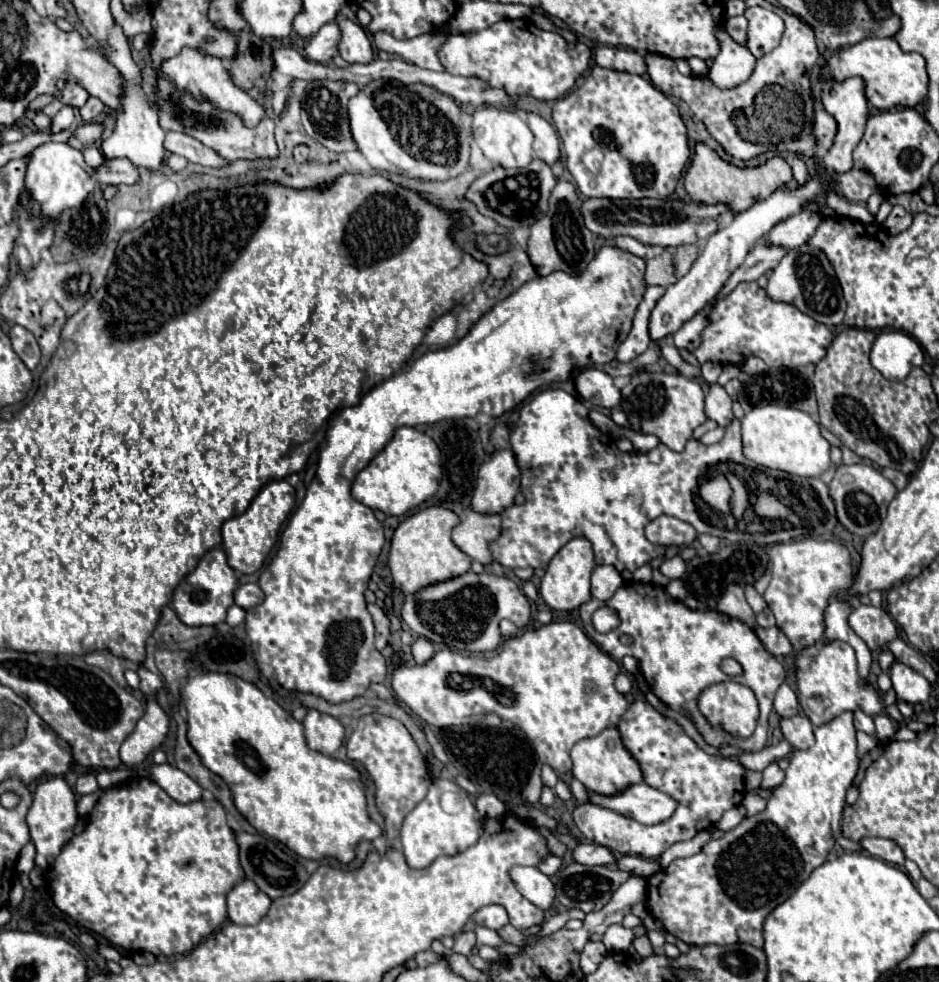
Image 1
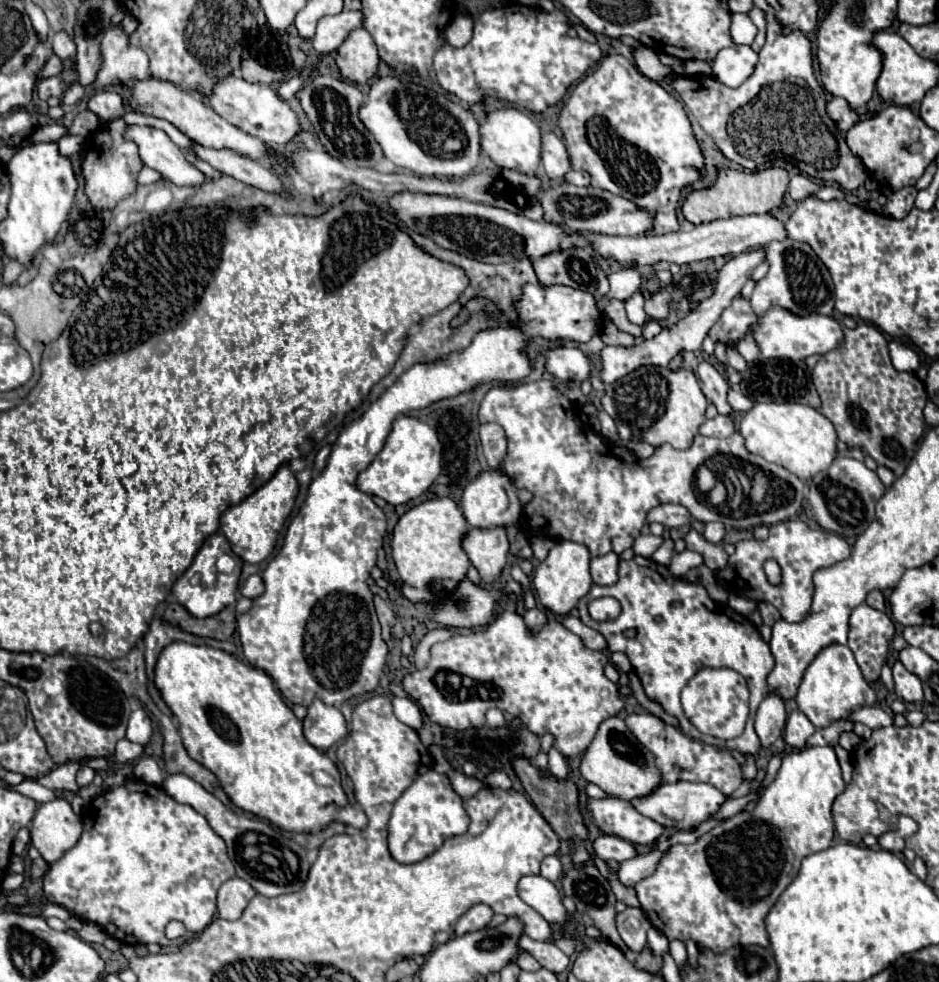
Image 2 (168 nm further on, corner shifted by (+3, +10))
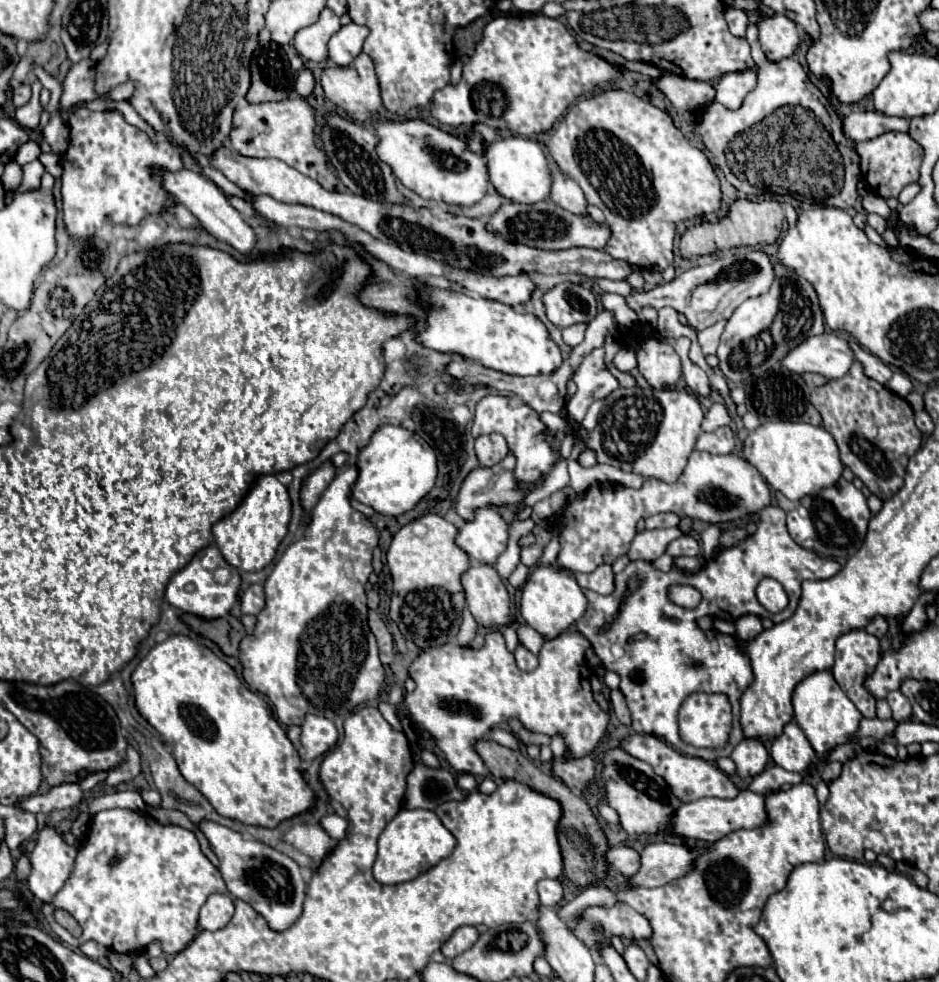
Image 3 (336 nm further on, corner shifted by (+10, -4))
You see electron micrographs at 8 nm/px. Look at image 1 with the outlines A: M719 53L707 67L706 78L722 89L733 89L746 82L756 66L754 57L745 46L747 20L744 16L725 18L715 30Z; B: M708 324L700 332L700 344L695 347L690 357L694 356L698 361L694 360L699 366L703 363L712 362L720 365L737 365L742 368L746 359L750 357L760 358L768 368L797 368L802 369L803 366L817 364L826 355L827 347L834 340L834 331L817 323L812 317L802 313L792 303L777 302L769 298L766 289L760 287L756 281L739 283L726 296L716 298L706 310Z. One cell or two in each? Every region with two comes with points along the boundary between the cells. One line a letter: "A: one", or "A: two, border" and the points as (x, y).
A: two, border (723, 23), (725, 30), (737, 42), (744, 44)
B: one

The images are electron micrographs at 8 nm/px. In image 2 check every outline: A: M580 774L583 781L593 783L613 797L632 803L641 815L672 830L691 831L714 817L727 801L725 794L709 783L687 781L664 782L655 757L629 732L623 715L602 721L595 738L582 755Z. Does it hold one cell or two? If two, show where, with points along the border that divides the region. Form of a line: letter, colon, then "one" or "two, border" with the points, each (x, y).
A: two, border (663, 782), (647, 796), (637, 797), (629, 801)

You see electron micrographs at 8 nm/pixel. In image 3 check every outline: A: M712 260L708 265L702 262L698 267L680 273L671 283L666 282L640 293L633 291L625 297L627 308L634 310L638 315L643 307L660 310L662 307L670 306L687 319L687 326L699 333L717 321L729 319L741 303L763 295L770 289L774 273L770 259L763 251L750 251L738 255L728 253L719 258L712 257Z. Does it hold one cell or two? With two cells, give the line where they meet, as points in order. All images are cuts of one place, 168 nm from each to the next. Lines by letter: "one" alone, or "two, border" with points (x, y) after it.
A: one

